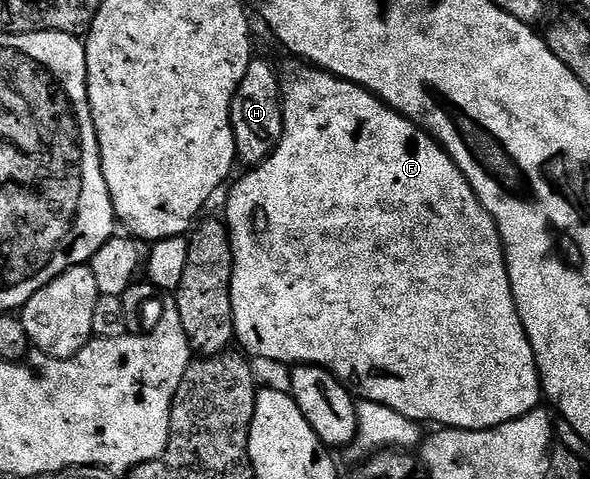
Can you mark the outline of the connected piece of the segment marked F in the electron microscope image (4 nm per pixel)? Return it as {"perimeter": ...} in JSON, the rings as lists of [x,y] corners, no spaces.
{"perimeter":[[[290,60],[280,74],[280,85],[282,88],[282,138],[275,146],[270,157],[266,158],[257,166],[247,169],[246,175],[235,184],[230,190],[230,195],[226,198],[226,215],[224,221],[229,229],[230,237],[233,239],[234,248],[234,271],[232,272],[232,284],[230,285],[230,295],[232,296],[232,316],[234,317],[234,336],[237,345],[242,345],[241,349],[247,355],[256,358],[267,358],[277,362],[287,364],[305,364],[308,366],[323,366],[329,370],[339,382],[345,384],[359,399],[376,404],[384,404],[400,416],[404,416],[411,423],[414,422],[435,422],[435,427],[449,428],[451,430],[490,430],[493,426],[499,426],[505,422],[516,420],[528,412],[539,409],[543,401],[542,382],[538,378],[538,365],[532,352],[532,344],[524,332],[524,324],[518,315],[516,300],[512,296],[512,288],[508,280],[506,271],[506,257],[502,251],[502,241],[500,232],[492,220],[492,216],[480,204],[476,192],[468,184],[468,180],[460,172],[460,168],[448,156],[446,149],[439,142],[427,134],[422,127],[417,126],[403,114],[397,114],[391,106],[380,101],[380,99],[365,90],[363,86],[357,86],[354,82],[345,82],[342,78],[337,78],[334,74],[329,74],[327,70],[319,70],[301,60]]]}

